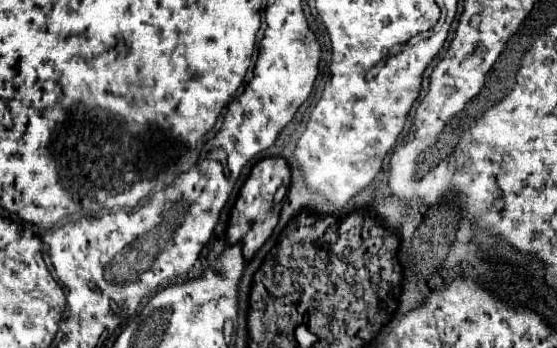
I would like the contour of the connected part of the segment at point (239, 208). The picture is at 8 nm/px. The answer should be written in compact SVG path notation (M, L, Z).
M282 156L264 158L252 168L246 184L242 186L240 198L238 198L234 210L232 210L230 226L228 226L228 232L226 232L230 244L236 244L236 242L244 240L244 252L256 252L262 242L260 240L250 242L246 236L266 236L266 240L270 238L274 226L278 224L278 214L280 214L280 204L276 202L276 192L282 186L288 188L288 180L290 180L290 168L288 168L288 162Z

